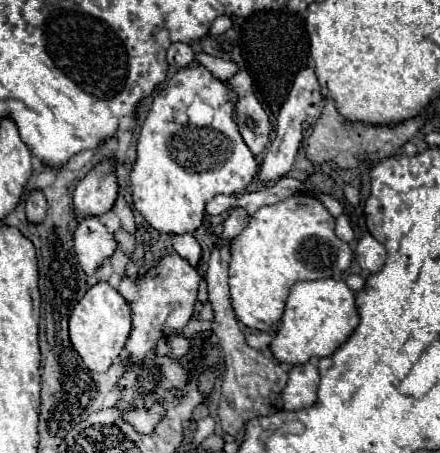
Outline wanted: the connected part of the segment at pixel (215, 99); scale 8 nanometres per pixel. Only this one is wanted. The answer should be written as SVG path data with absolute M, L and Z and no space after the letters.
M200 65L180 69L174 77L166 81L164 89L158 91L158 95L154 97L152 109L148 111L148 117L142 125L138 141L138 159L130 175L130 187L134 207L160 233L194 233L206 221L208 201L212 201L216 195L242 193L254 179L258 163L232 121L234 99L236 97L226 89L226 85Z

